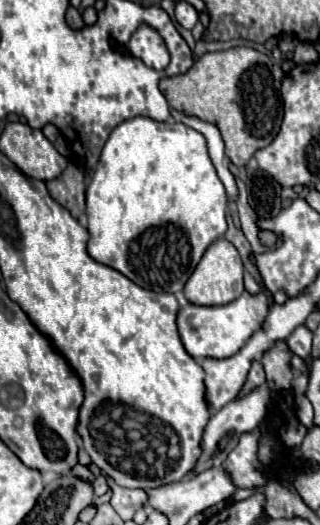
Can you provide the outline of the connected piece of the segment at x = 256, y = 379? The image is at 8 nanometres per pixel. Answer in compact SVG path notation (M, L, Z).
M253 360L251 362L251 368L249 368L249 374L247 374L247 380L245 380L241 392L237 394L237 400L239 398L245 398L247 394L251 394L261 384L265 384L265 370L263 370L263 364L259 360Z

